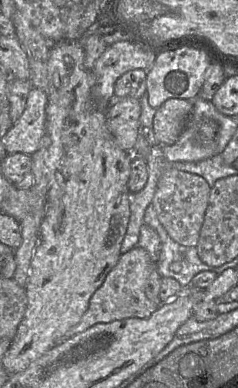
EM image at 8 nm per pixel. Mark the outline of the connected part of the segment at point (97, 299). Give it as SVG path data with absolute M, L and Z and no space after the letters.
M136 246L121 254L117 264L107 274L103 284L94 292L89 306L81 320L67 331L63 340L67 340L98 323L109 323L127 318L148 318L158 309L158 305L145 294L148 278L155 269L155 263L143 248Z

